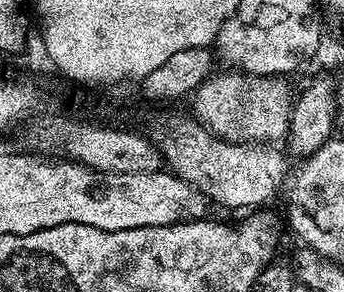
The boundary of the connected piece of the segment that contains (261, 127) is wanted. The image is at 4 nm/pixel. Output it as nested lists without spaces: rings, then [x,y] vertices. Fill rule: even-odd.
[[[233,69],[225,72],[227,75],[218,75],[219,73],[211,74],[209,79],[204,80],[201,85],[194,90],[192,102],[194,102],[193,118],[197,120],[201,126],[205,127],[210,134],[215,135],[217,139],[227,139],[230,143],[261,143],[263,145],[274,145],[279,141],[277,139],[285,140],[290,133],[290,112],[292,110],[292,95],[290,99],[290,87],[286,84],[287,80],[282,77],[271,77],[268,75],[247,75],[241,71]]]

